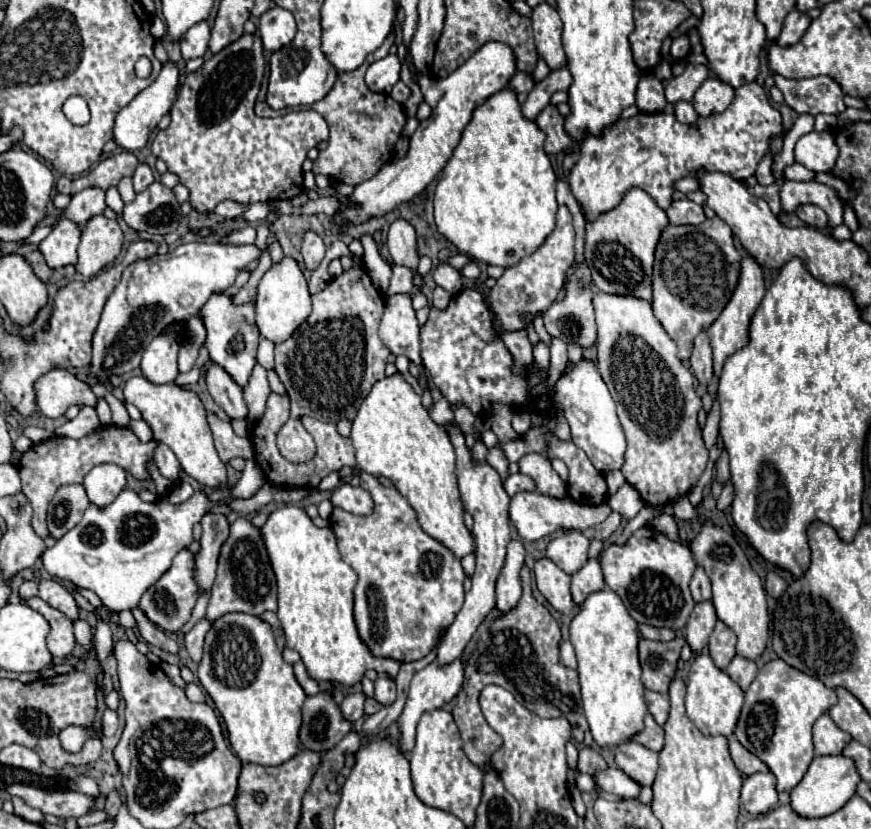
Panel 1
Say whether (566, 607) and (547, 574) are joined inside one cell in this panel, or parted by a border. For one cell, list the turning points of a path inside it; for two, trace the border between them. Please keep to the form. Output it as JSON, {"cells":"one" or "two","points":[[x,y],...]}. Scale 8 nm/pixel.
{"cells":"one","points":[[563,605]]}

